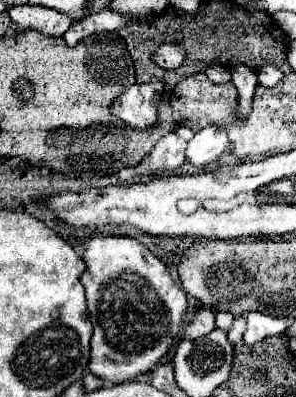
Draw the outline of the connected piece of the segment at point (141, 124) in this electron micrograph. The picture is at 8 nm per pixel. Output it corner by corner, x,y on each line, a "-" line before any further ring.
160,81
134,84
117,97
110,106
117,119
123,119
137,131
149,129
157,121
157,105
163,94

